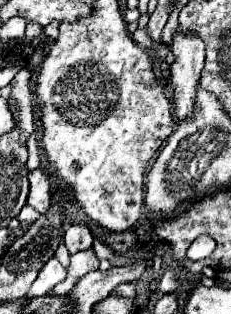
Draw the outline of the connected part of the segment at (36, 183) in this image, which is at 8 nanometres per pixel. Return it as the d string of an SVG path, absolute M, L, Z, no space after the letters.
M35 168L31 174L31 192L29 192L29 198L27 198L27 204L35 206L39 212L43 212L47 206L49 206L49 196L51 196L51 190L49 190L49 178L47 174L43 172L43 168Z

